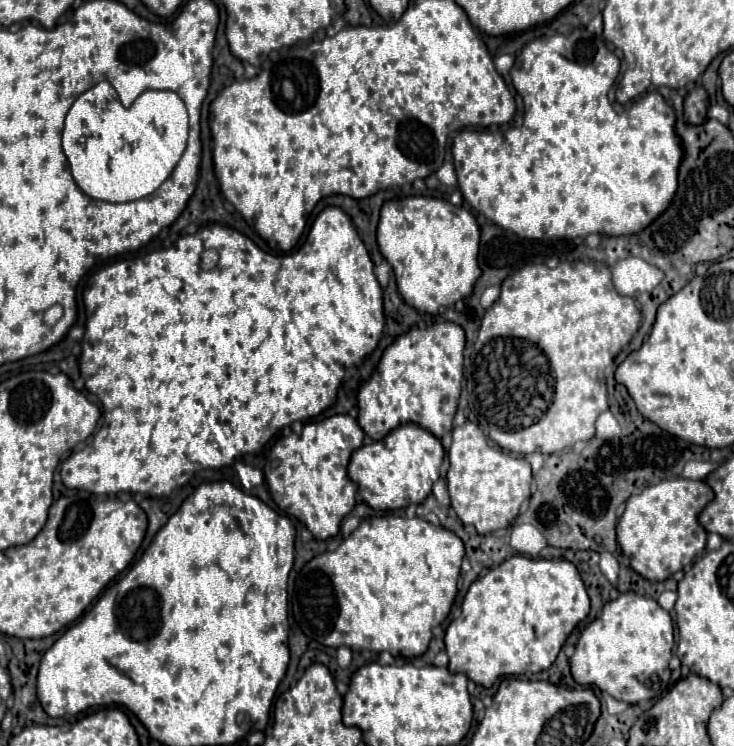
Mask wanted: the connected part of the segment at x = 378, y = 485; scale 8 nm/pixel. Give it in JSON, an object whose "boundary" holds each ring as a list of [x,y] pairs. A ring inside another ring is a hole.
{"boundary":[[[405,423],[383,439],[355,449],[349,461],[349,477],[357,483],[359,495],[367,505],[377,511],[391,511],[425,501],[425,497],[431,493],[433,483],[439,479],[441,463],[441,441],[421,425]]]}

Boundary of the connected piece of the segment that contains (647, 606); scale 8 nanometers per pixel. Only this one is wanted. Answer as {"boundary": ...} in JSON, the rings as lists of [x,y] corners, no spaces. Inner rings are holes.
{"boundary":[[[627,591],[627,593],[621,593],[617,599],[611,599],[603,607],[601,613],[603,613],[601,617],[597,617],[583,629],[583,633],[575,645],[575,653],[569,659],[573,679],[579,685],[583,685],[583,681],[589,681],[589,683],[597,685],[601,691],[609,693],[611,697],[621,699],[631,705],[635,705],[643,699],[653,699],[659,693],[663,693],[667,689],[669,677],[671,677],[669,661],[671,661],[671,649],[673,649],[673,621],[671,621],[669,611],[661,609],[657,605],[657,601],[651,597]]]}

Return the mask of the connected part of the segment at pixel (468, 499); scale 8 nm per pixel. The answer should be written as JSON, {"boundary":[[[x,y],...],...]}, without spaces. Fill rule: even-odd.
{"boundary":[[[465,421],[453,429],[453,443],[449,447],[447,489],[451,507],[465,525],[473,525],[479,533],[495,533],[507,529],[517,517],[519,507],[531,495],[531,467],[525,457],[511,457],[487,445],[481,429]]]}

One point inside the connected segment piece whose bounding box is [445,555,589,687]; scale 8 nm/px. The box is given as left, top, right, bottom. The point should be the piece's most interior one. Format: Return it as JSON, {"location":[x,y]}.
{"location":[471,641]}

